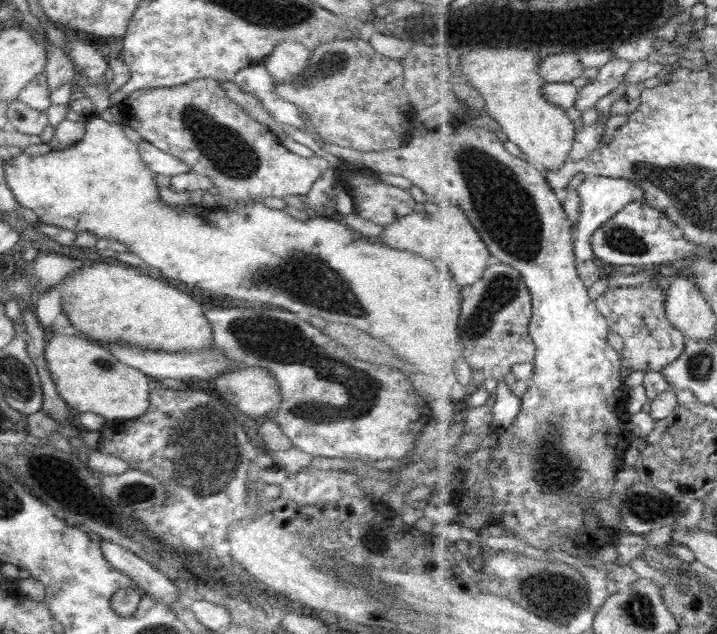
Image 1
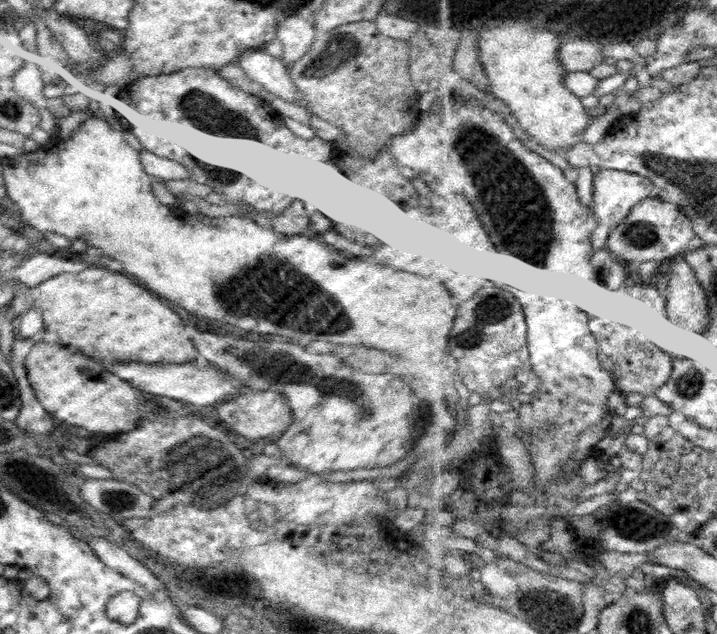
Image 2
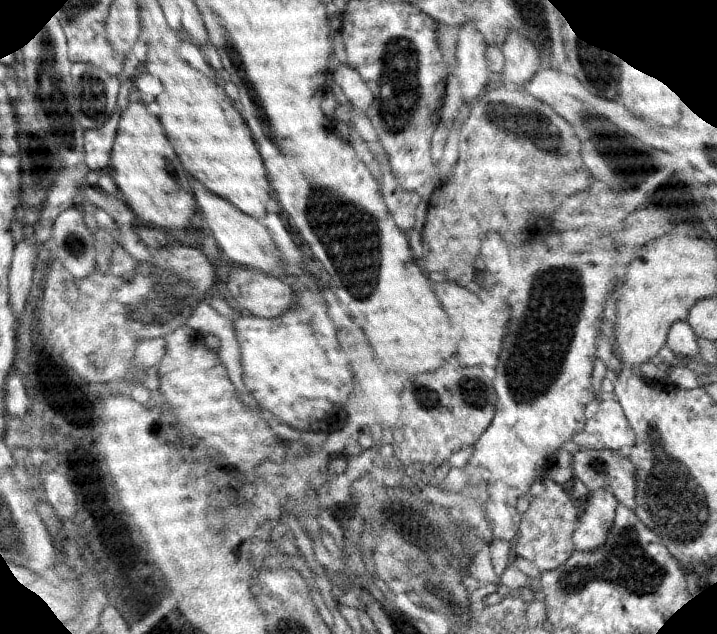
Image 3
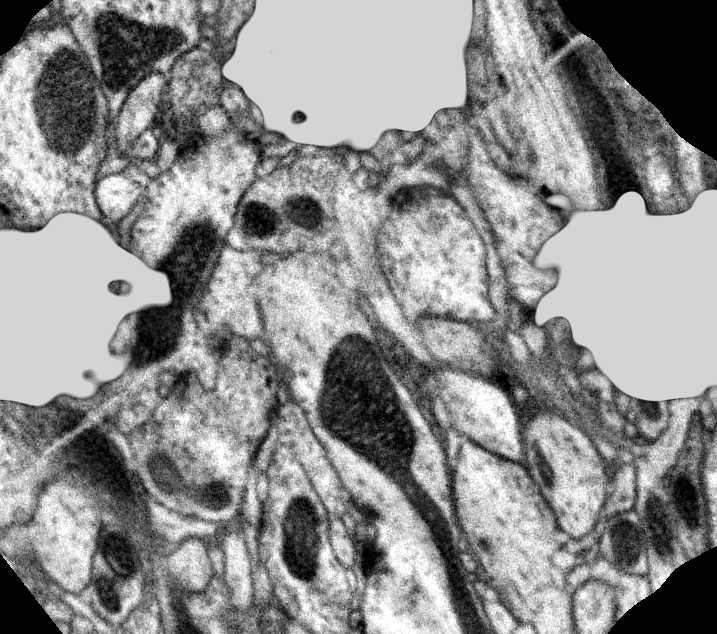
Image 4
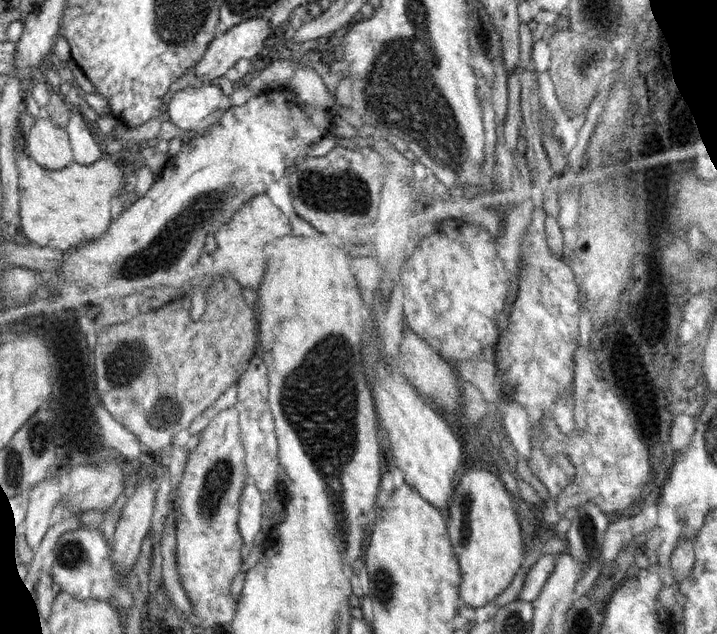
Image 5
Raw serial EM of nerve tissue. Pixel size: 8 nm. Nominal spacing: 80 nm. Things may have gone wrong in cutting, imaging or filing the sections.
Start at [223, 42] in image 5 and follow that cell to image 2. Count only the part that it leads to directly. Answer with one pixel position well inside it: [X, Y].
[689, 306]

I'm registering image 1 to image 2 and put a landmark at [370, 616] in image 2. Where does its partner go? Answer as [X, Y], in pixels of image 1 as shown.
[374, 604]

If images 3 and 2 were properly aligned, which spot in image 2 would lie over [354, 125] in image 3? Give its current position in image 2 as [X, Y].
[197, 195]

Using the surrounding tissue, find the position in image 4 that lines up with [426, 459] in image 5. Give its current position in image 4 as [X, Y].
[478, 418]

